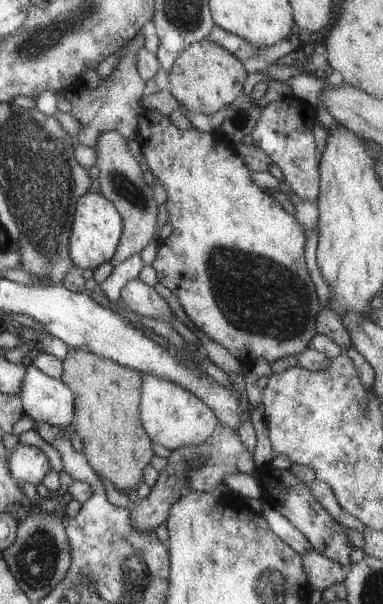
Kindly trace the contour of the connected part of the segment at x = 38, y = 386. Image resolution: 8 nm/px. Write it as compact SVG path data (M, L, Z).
M33 363L26 366L20 386L25 414L37 422L66 427L74 420L74 394L61 379L50 378Z

